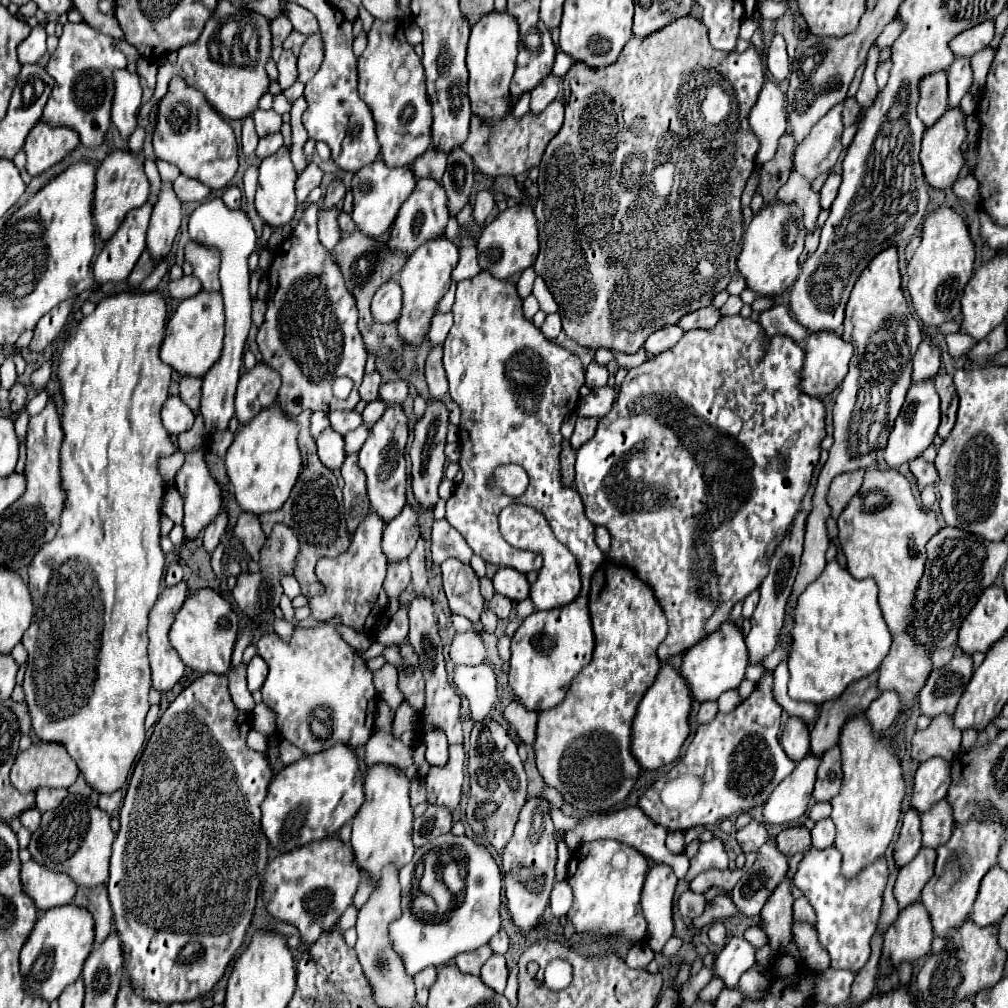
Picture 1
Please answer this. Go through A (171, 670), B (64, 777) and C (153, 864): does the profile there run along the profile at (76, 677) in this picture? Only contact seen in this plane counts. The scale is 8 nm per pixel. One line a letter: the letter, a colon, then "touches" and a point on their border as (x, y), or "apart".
A: touches (147, 637)
B: touches (66, 752)
C: touches (135, 761)

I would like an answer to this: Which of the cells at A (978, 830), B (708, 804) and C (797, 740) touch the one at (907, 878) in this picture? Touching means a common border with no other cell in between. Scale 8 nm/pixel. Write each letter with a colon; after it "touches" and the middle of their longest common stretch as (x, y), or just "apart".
A: touches (930, 877)
B: apart
C: apart

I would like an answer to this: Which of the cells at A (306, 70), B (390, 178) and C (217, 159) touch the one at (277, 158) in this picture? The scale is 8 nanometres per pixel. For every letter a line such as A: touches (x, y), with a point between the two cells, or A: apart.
A: apart
B: apart
C: apart

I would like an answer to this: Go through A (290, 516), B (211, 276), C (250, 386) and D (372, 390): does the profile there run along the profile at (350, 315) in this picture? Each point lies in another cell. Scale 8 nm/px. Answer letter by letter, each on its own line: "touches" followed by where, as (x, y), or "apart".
A: touches (302, 411)
B: apart
C: touches (278, 374)
D: touches (359, 386)

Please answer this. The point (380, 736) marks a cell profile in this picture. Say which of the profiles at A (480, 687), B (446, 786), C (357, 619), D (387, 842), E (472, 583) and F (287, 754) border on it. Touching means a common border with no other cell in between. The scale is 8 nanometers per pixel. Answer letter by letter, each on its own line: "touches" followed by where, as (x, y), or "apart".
A: apart
B: apart
C: apart
D: touches (382, 764)
E: apart
F: apart

